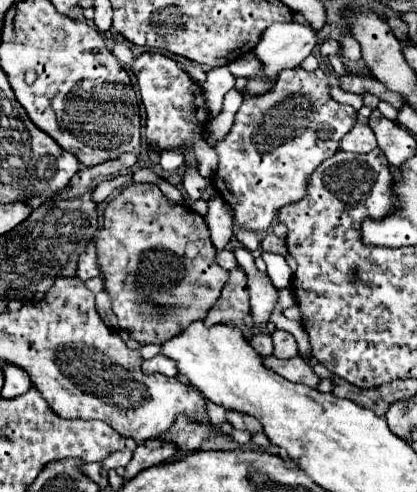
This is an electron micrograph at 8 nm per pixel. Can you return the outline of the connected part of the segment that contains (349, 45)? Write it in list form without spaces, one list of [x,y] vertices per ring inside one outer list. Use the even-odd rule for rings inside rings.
[[[341,36],[339,40],[341,46],[341,56],[349,58],[349,60],[361,60],[361,52],[359,52],[359,44],[353,36]]]

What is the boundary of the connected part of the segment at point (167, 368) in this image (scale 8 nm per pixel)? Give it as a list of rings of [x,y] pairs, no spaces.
[[[157,354],[151,360],[143,362],[143,372],[145,374],[167,374],[167,376],[177,376],[177,366],[173,360],[165,358],[165,354]]]

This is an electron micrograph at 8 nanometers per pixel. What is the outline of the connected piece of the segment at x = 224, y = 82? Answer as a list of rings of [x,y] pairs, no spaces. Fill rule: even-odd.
[[[227,65],[207,72],[207,78],[201,84],[201,90],[203,90],[203,96],[205,96],[207,110],[209,110],[209,120],[215,118],[223,110],[224,96],[235,86],[235,80]]]

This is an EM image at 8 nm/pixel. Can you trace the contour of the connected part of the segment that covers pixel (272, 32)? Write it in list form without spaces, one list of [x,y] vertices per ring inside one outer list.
[[[289,22],[289,24],[273,24],[273,26],[269,26],[263,32],[261,42],[253,48],[253,54],[257,54],[257,60],[261,62],[263,72],[257,74],[257,76],[251,76],[247,80],[247,84],[243,88],[243,94],[245,96],[261,96],[261,94],[269,92],[275,86],[281,70],[285,70],[285,68],[297,68],[311,54],[311,50],[317,44],[317,36],[319,36],[319,32],[315,32],[307,24]]]

